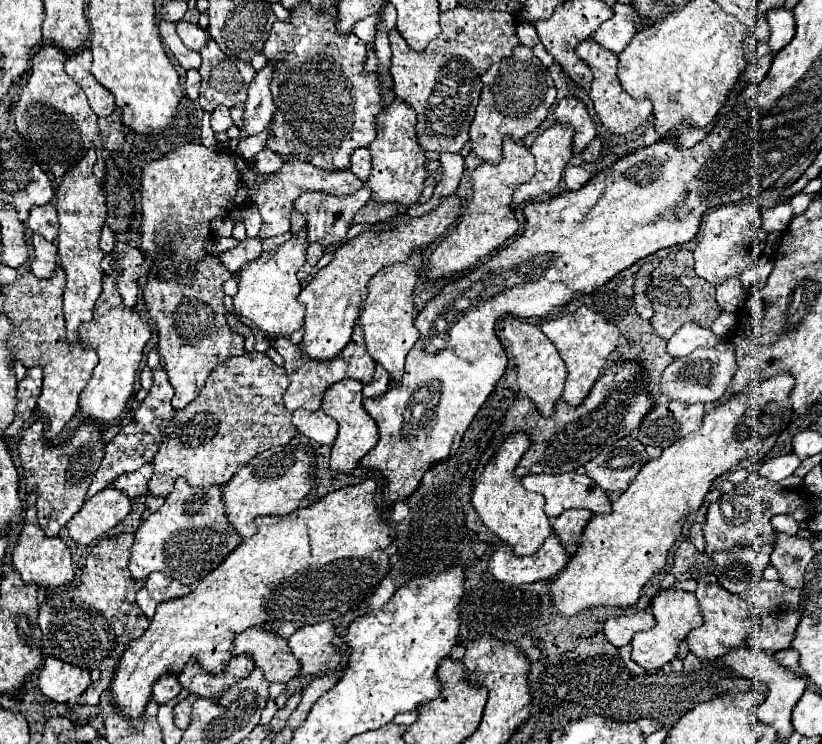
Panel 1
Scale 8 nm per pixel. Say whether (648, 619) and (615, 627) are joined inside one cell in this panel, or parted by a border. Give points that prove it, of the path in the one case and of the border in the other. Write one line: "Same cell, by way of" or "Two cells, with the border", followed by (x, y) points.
Same cell, by way of (631, 623)

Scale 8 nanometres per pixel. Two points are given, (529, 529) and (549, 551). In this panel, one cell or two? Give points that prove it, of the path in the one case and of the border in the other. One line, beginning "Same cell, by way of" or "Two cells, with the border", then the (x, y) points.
Two cells, with the border (502, 544), (508, 545), (518, 556), (530, 555), (537, 552), (544, 543), (544, 540), (553, 533)

